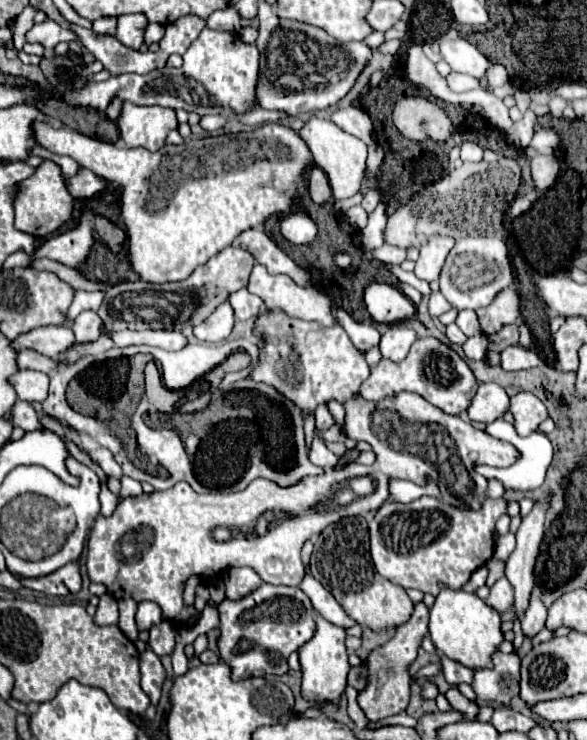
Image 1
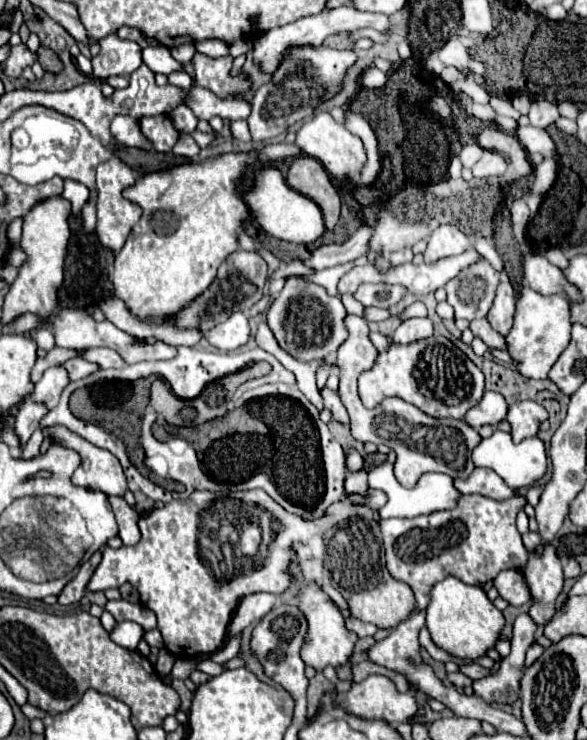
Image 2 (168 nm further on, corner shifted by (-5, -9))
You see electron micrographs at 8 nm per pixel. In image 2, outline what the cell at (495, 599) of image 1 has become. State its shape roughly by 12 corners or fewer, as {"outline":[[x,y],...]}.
{"outline":[[519,569],[499,573],[493,583],[515,607],[531,601]]}

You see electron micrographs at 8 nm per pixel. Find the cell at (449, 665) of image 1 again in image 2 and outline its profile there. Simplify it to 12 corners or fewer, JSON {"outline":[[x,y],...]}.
{"outline":[[497,659],[491,669],[481,665],[461,667],[467,677],[483,679],[499,671],[501,661]]}

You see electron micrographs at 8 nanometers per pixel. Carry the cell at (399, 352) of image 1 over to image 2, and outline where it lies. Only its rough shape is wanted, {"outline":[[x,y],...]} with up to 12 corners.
{"outline":[[429,317],[401,321],[393,341],[411,343],[433,335]]}

